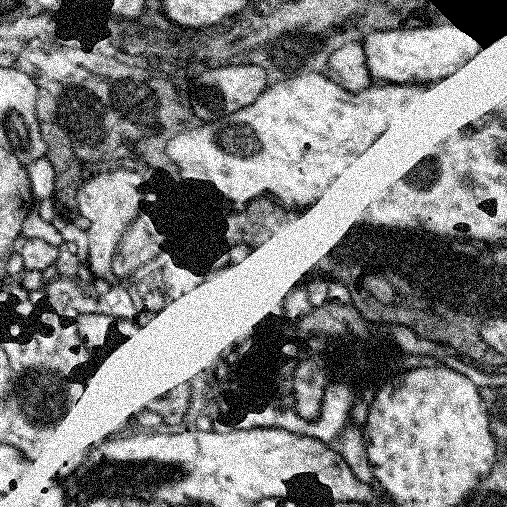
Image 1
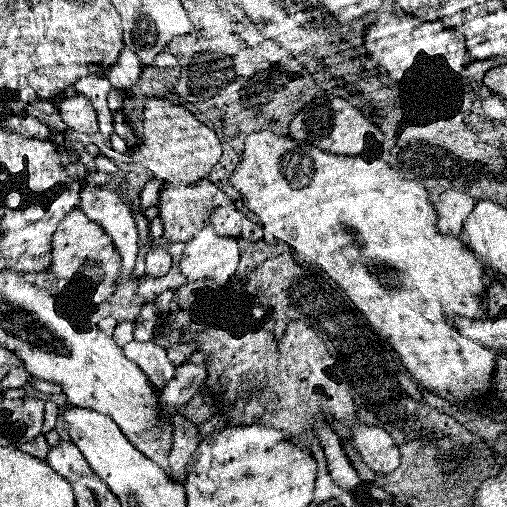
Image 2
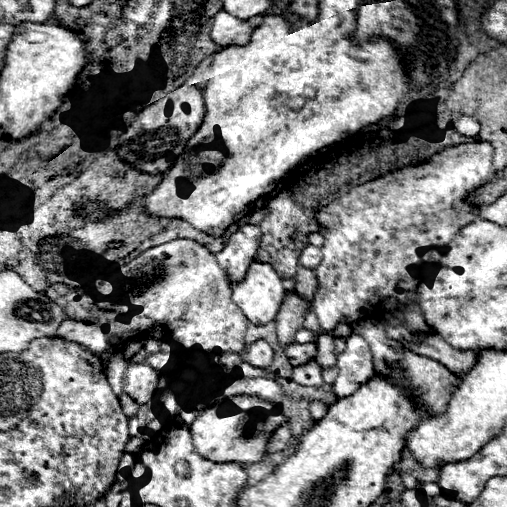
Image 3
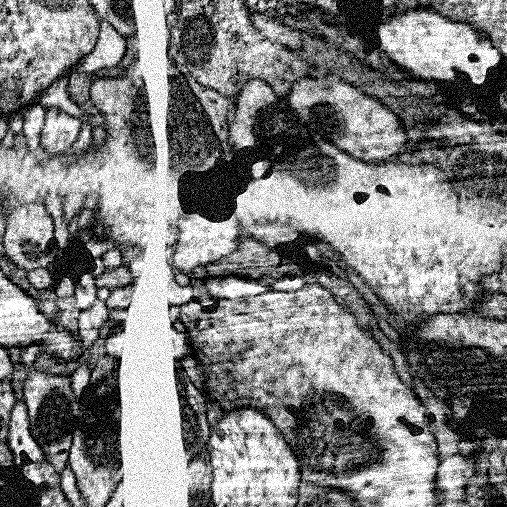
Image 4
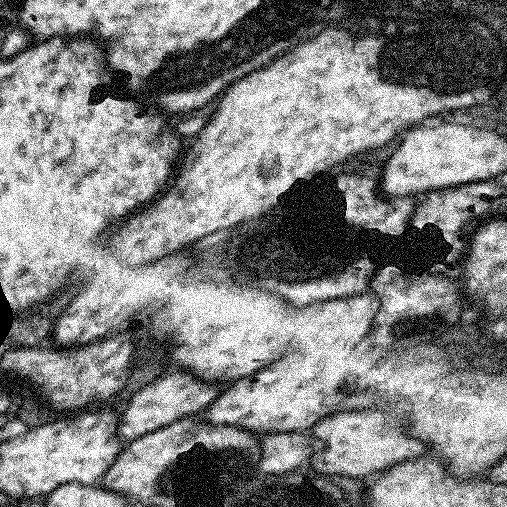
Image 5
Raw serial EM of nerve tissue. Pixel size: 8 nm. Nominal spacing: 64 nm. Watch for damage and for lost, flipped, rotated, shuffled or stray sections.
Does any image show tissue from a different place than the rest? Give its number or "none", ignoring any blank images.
5

